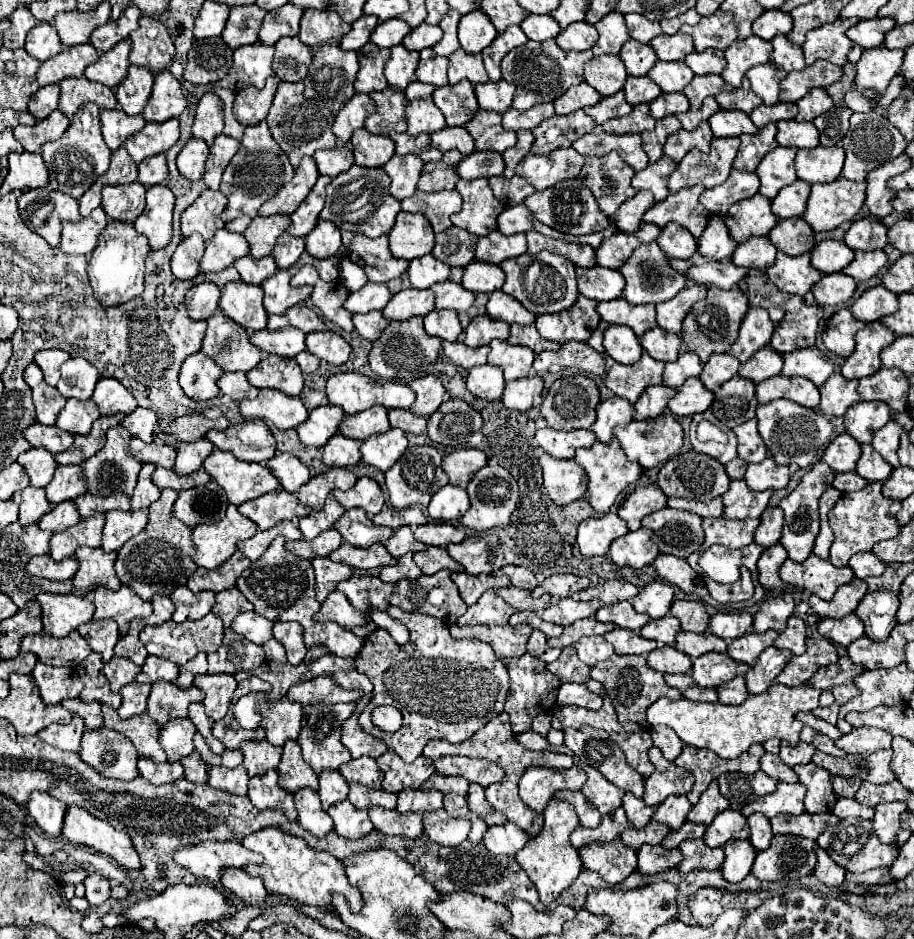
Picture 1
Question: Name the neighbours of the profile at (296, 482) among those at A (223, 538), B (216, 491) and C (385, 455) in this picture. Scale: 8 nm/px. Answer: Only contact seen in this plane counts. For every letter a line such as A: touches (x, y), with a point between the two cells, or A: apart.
A: apart
B: apart
C: apart

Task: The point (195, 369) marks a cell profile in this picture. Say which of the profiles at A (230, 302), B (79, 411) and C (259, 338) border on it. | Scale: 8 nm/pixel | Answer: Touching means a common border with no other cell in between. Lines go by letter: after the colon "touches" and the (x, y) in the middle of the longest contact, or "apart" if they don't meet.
A: apart
B: apart
C: apart

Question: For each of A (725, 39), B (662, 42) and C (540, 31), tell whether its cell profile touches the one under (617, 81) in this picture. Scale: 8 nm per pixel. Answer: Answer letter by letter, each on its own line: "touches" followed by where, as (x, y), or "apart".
A: apart
B: apart
C: apart

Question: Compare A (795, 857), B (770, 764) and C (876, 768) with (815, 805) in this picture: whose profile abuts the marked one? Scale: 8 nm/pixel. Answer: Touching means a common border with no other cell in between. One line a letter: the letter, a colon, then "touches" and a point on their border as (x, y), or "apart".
A: apart
B: touches (795, 773)
C: touches (822, 767)

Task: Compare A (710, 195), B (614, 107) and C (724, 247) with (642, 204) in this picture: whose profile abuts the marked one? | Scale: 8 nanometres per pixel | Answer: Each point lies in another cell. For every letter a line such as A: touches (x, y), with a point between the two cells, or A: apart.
A: apart
B: apart
C: apart

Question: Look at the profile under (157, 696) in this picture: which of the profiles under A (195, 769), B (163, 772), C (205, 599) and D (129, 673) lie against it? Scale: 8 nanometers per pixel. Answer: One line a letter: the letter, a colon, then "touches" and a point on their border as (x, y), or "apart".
A: apart
B: apart
C: apart
D: apart

